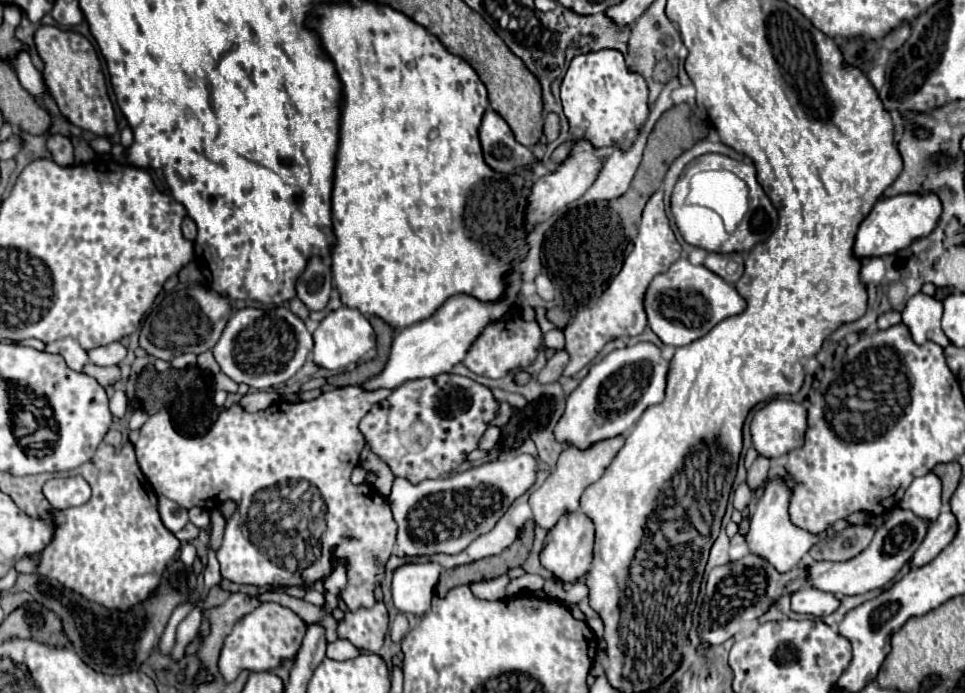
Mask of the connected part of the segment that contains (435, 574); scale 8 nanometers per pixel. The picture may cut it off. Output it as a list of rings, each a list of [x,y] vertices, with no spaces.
[[[406,563],[392,573],[392,597],[400,613],[424,615],[430,609],[434,589],[440,577],[442,565],[428,563]]]

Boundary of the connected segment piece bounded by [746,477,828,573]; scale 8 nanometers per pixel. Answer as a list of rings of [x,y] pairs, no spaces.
[[[774,477],[762,497],[758,499],[756,503],[756,509],[750,517],[750,531],[746,535],[746,541],[748,541],[748,549],[756,555],[762,555],[764,559],[768,559],[770,563],[774,563],[774,567],[782,573],[790,571],[794,565],[798,565],[798,561],[810,551],[812,545],[816,545],[828,531],[820,533],[820,535],[814,535],[806,529],[800,529],[796,527],[792,521],[790,521],[790,515],[788,515],[788,505],[790,505],[790,499],[792,499],[792,489],[786,485],[786,481],[782,477]]]

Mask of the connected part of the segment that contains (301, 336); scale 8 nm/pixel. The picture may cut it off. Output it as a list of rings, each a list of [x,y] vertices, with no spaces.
[[[246,307],[234,311],[222,337],[214,345],[212,353],[222,373],[236,383],[246,383],[252,389],[270,389],[286,383],[304,365],[314,341],[304,321],[286,307],[256,309]]]

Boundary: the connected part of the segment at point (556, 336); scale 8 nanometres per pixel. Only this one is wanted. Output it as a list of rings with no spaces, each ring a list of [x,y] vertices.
[[[558,328],[550,330],[544,335],[544,345],[553,350],[560,350],[564,348],[565,338],[563,331]]]

